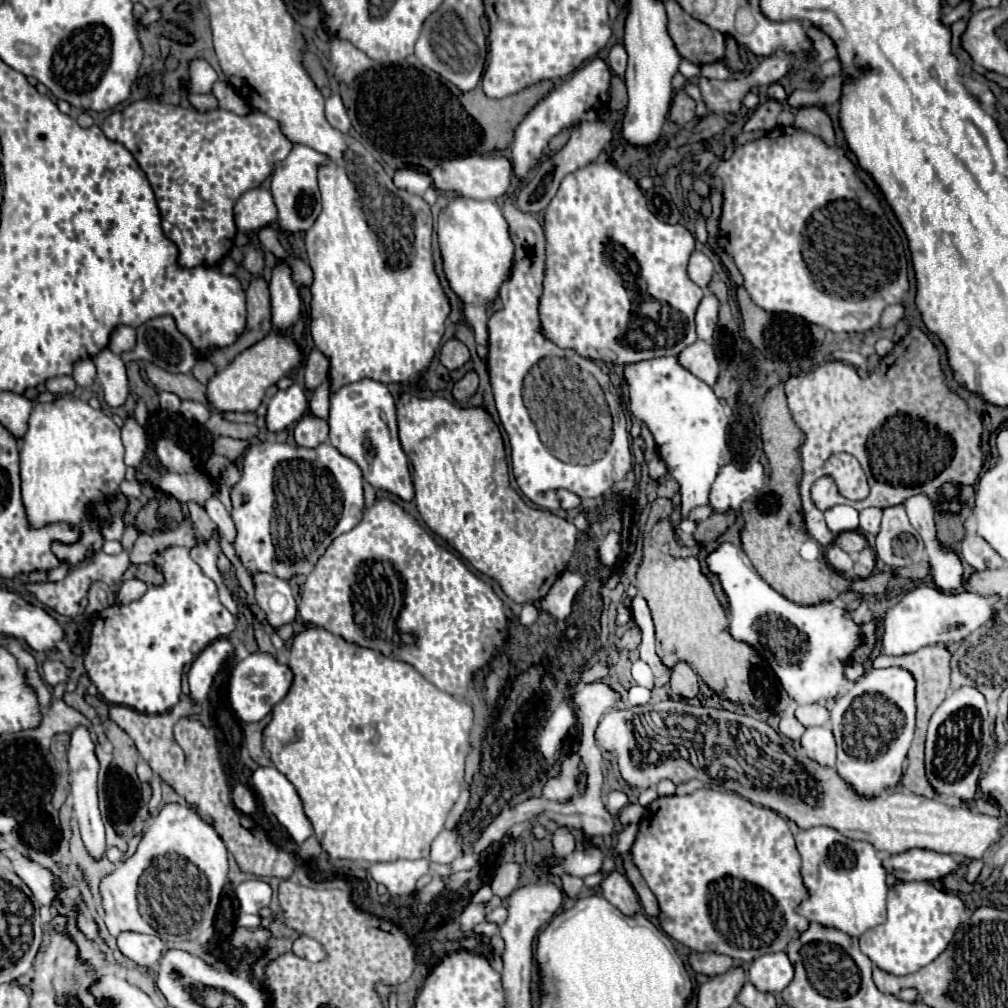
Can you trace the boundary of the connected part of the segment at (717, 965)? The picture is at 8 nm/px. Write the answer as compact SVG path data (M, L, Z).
M692 952L688 956L688 962L694 968L694 972L706 974L706 976L724 974L726 970L730 970L734 966L734 960L730 956L714 954L714 952Z

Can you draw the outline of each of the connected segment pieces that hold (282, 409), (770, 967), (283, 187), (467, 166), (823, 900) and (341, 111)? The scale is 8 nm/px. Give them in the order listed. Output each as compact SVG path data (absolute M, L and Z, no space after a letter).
M292 384L286 390L278 390L276 396L268 402L266 428L270 432L280 432L296 424L308 410L308 400L304 390L298 384Z
M786 952L764 954L756 958L748 968L748 980L760 990L770 994L780 994L794 976L794 968L788 960Z
M296 144L292 152L282 160L272 174L272 196L280 216L280 228L286 232L306 232L320 214L320 190L318 190L318 166L328 164L328 156L312 150L310 146Z
M472 154L466 158L454 158L454 160L442 162L440 166L436 166L430 172L430 178L432 178L434 188L438 188L442 192L450 190L460 196L468 196L468 198L476 198L476 200L496 200L496 198L502 198L510 188L512 164L504 156Z
M818 826L796 834L796 848L802 856L802 882L810 894L796 908L798 914L808 922L836 928L848 936L862 936L886 920L886 870L882 870L882 860L874 846L854 842L838 834L838 830Z
M332 94L326 98L324 114L326 114L326 120L330 122L330 126L334 126L336 130L340 130L344 134L350 130L350 118L346 114L342 100L340 100L340 94Z

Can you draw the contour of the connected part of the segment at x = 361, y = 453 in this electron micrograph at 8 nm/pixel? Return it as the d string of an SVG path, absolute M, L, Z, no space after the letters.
M360 380L334 392L330 396L328 424L332 446L360 466L364 480L370 482L372 488L396 494L404 502L414 500L408 456L398 440L396 404L390 390L382 382Z

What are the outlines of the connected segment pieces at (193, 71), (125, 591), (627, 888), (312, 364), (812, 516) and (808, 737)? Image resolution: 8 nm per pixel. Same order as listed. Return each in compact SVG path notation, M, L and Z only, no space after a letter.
M192 60L190 62L190 78L188 78L190 92L208 94L212 90L212 84L216 82L216 78L218 76L208 62L204 62L204 60Z
M130 564L126 568L126 572L122 574L122 584L116 592L116 602L118 604L130 604L130 602L138 600L146 592L146 588L148 586L136 578L136 564Z
M610 872L602 880L602 894L610 904L618 906L618 910L622 910L622 914L626 916L634 916L642 912L642 906L634 888L630 886L628 878L618 872Z
M316 348L312 350L312 354L306 360L306 376L304 376L304 384L306 390L314 390L318 388L326 378L328 378L329 360L324 358L324 354L320 354Z
M812 502L812 504L804 504L802 508L804 508L804 520L806 520L806 530L808 530L808 534L810 534L814 540L818 540L822 546L832 544L834 536L832 536L832 532L828 530L828 526L826 526L826 522L824 522L824 514L814 506L814 502Z
M816 726L816 728L808 728L802 738L800 738L800 746L804 748L806 756L814 762L818 762L820 766L834 766L836 762L836 742L834 736L830 734L830 728L826 726Z

